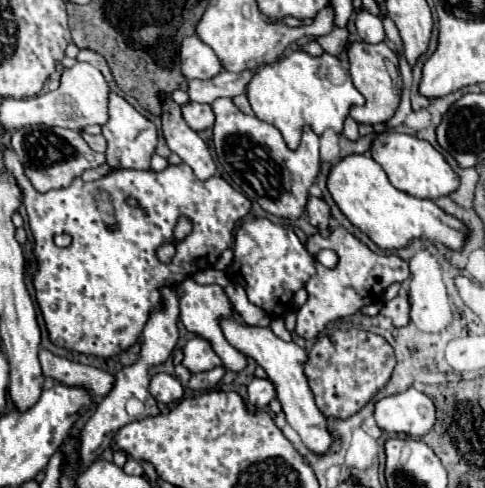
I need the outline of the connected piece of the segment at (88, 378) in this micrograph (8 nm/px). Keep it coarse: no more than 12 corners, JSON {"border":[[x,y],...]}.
{"border":[[40,351],[46,377],[106,397],[114,375]]}

